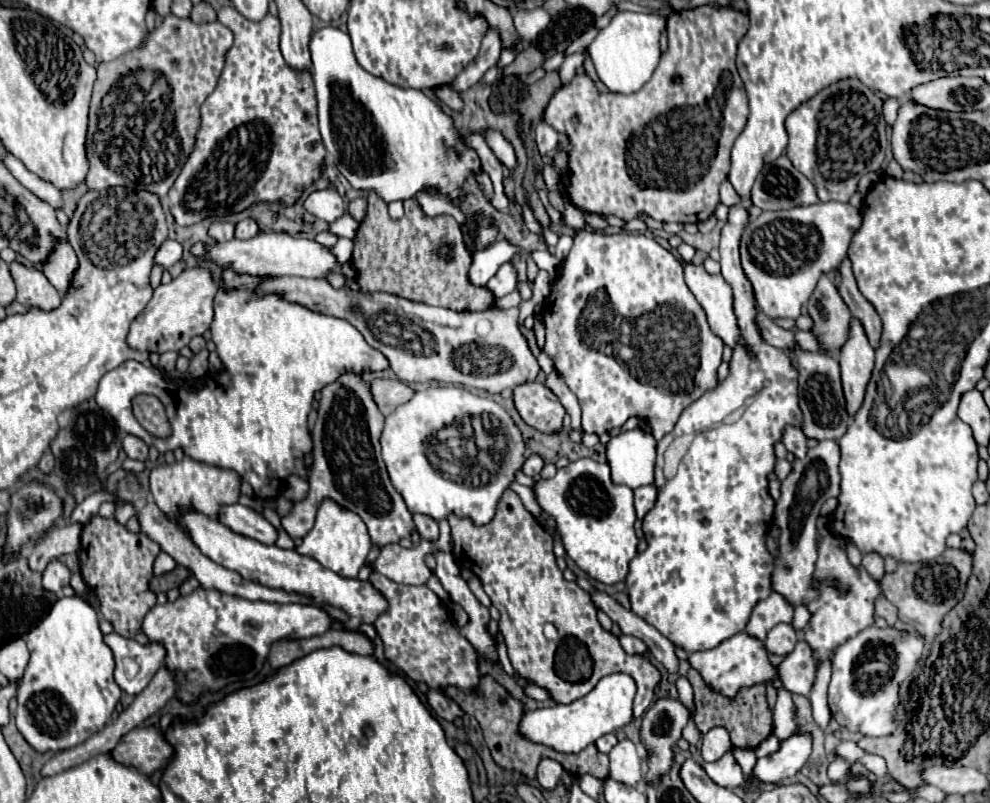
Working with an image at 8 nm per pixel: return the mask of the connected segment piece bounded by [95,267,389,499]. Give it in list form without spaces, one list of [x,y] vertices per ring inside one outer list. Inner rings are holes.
[[[231,267],[221,271],[219,291],[213,303],[215,315],[211,323],[213,343],[223,363],[221,373],[207,373],[205,379],[201,377],[201,385],[197,389],[191,389],[183,381],[169,379],[157,367],[146,366],[139,361],[125,361],[117,369],[111,369],[101,377],[95,401],[117,421],[121,431],[143,439],[147,445],[157,447],[161,455],[181,447],[183,453],[195,461],[221,469],[233,469],[243,481],[253,487],[253,493],[259,499],[273,499],[283,489],[289,475],[297,473],[301,479],[309,477],[305,455],[313,451],[313,439],[307,427],[313,395],[323,389],[323,385],[335,381],[335,377],[339,377],[339,373],[347,369],[355,373],[381,371],[389,367],[389,361],[381,353],[375,353],[375,349],[371,349],[367,341],[363,341],[363,335],[349,321],[311,311],[299,303],[289,303],[281,299],[281,293],[259,295],[257,287],[263,279],[265,277],[237,273]],[[141,393],[153,395],[165,405],[169,423],[173,427],[173,435],[169,439],[157,439],[137,423],[131,409],[131,399]]]

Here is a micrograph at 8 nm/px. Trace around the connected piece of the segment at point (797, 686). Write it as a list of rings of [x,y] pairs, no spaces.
[[[799,641],[795,649],[779,663],[777,671],[787,691],[809,695],[817,673],[817,663],[811,657],[811,647],[805,641]]]

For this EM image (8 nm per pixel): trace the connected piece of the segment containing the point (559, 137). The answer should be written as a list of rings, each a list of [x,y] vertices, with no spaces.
[[[541,121],[537,127],[535,127],[535,141],[537,141],[537,147],[541,151],[541,155],[547,155],[549,159],[553,159],[555,151],[557,151],[557,145],[569,153],[571,151],[571,141],[565,133],[553,129],[551,125],[547,125],[545,121]]]

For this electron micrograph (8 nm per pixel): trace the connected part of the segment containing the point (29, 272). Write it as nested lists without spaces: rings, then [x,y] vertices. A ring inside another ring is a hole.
[[[13,261],[9,265],[11,275],[17,285],[17,301],[25,307],[39,307],[39,309],[55,309],[59,307],[61,293],[49,283],[49,279],[43,275],[37,267],[27,267],[23,263]]]

